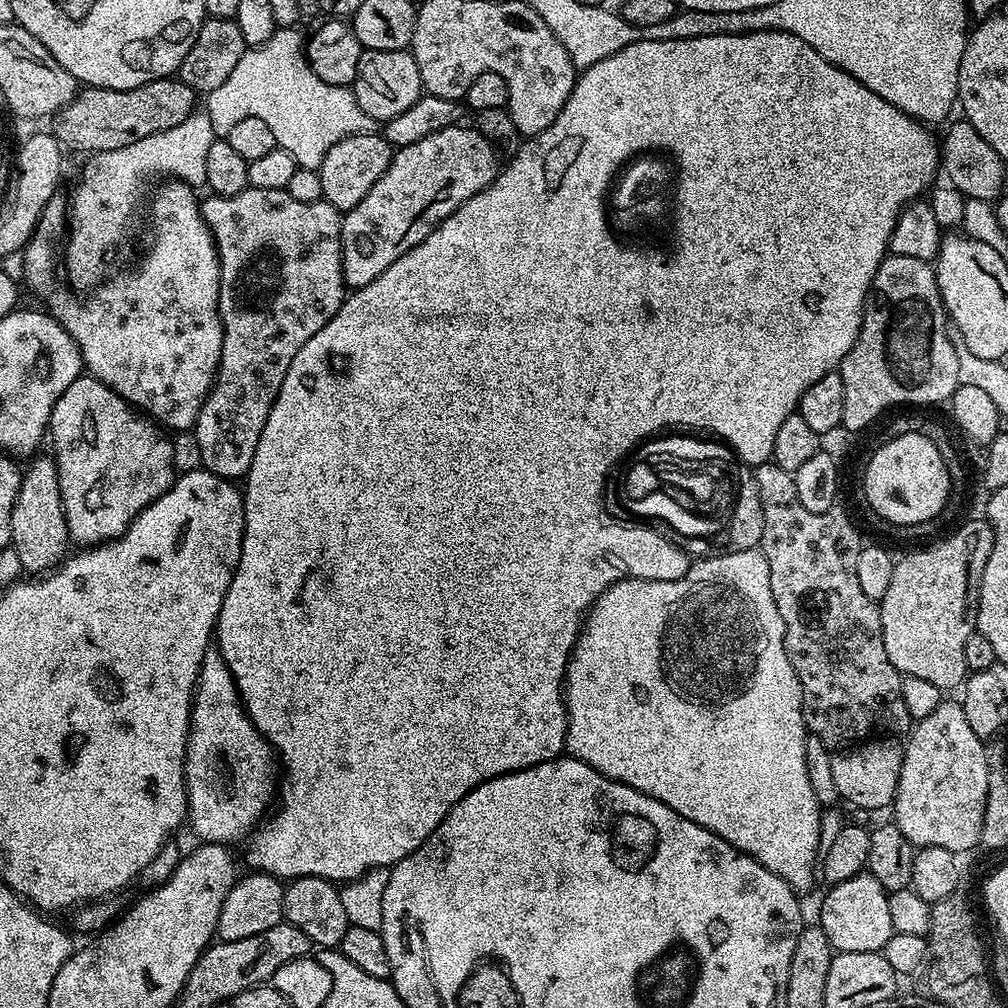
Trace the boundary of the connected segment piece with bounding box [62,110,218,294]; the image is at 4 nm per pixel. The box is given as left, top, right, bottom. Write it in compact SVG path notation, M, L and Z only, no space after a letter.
M197 110L188 115L186 122L170 130L162 130L162 134L150 134L150 138L142 138L142 142L134 142L134 146L122 146L122 150L98 152L85 159L88 161L80 172L80 181L72 192L72 200L70 196L70 227L66 232L68 245L65 246L64 252L62 248L62 268L68 271L68 280L77 293L87 293L109 275L108 260L114 259L120 244L127 242L132 219L136 216L136 203L143 198L144 191L146 196L149 191L148 184L155 185L165 178L171 178L180 180L183 184L206 185L206 154L216 139L218 137L210 118L204 110Z

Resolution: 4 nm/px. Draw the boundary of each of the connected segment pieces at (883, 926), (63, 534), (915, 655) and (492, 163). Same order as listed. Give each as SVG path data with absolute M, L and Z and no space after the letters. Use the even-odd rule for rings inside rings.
M861 874L854 878L846 878L846 882L838 882L827 889L824 901L820 904L820 920L818 927L830 938L833 949L836 952L879 952L883 953L886 942L890 942L892 937L892 927L890 926L890 902L888 893L874 877Z
M37 455L20 477L18 498L10 514L10 545L18 552L23 571L28 574L44 574L55 569L69 555L70 537L68 523L62 506L62 494L58 486L58 470L51 455Z
M987 519L968 520L953 536L948 536L945 540L940 540L937 544L932 544L929 548L920 548L917 552L912 552L909 556L899 557L894 566L894 574L890 578L890 587L886 589L886 594L878 601L880 606L880 617L882 618L882 642L886 642L886 658L894 662L894 666L899 670L901 677L913 676L923 678L933 686L938 686L942 690L948 688L959 689L969 675L966 666L966 638L974 630L974 578L979 578L982 570L986 566L986 558L990 558L990 550L994 542L992 528L988 525Z
M453 126L443 128L434 134L426 134L426 138L421 138L418 142L405 148L397 148L392 153L390 166L386 166L386 174L370 186L370 194L358 202L348 212L343 213L340 222L340 237L342 238L342 270L344 271L344 282L349 289L355 290L362 286L370 286L386 266L394 266L406 250L418 246L418 242L425 240L435 228L462 202L474 198L483 188L489 188L496 180L498 171L498 153L492 144L482 138L482 134L477 132L475 127L460 128Z

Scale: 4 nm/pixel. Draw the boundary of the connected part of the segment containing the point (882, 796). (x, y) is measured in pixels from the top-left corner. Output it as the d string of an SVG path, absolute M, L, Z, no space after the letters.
M873 738L857 743L852 750L852 753L848 753L848 750L837 751L832 757L837 797L856 808L887 809L898 790L898 778L902 774L904 757L903 747L892 738Z

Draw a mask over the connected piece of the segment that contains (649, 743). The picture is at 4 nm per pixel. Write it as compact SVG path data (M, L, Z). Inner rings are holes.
M757 549L728 550L725 556L708 556L689 567L688 573L677 580L620 580L611 584L588 609L580 637L568 660L564 675L564 706L568 709L568 733L564 747L573 760L586 762L606 778L622 782L690 818L698 826L718 834L730 846L750 854L766 870L778 874L798 894L812 884L812 870L818 862L820 817L822 805L810 790L806 774L806 729L802 690L790 658L784 649L784 623L770 590L770 566Z

